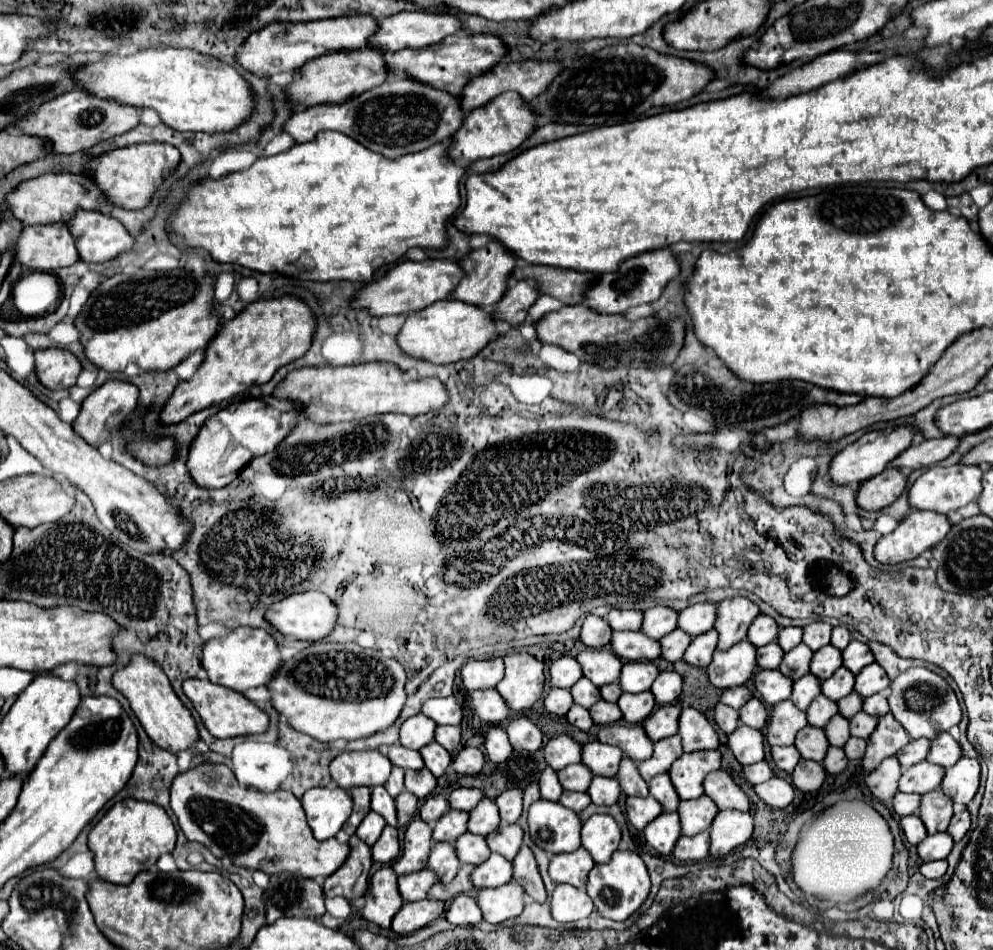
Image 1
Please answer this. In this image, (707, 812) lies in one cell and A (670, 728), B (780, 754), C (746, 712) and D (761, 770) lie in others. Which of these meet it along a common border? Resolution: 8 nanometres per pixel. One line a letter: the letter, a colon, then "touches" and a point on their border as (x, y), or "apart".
A: apart
B: apart
C: apart
D: apart

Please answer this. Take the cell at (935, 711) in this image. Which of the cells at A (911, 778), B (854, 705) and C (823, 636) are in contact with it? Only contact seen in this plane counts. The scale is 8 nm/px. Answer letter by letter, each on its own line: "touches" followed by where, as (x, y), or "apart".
A: apart
B: apart
C: apart

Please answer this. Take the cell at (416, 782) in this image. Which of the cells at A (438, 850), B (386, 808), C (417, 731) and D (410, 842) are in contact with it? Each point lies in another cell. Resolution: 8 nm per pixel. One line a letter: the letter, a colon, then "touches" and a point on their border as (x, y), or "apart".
A: apart
B: apart
C: apart
D: apart

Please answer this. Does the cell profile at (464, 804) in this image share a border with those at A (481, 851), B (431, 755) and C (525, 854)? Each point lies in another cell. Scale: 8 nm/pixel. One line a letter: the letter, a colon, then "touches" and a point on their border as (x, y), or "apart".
A: apart
B: apart
C: apart

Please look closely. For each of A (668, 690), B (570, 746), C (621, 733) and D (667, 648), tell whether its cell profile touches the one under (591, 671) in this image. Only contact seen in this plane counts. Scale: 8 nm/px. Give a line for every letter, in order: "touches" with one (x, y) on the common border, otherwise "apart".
A: apart
B: apart
C: apart
D: apart

